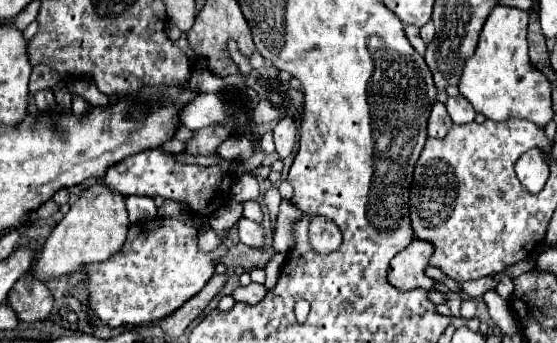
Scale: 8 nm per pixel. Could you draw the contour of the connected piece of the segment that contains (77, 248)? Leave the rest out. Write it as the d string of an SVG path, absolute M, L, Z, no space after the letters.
M104 181L90 185L82 191L82 197L76 203L72 203L70 211L44 241L44 249L36 263L34 277L44 283L52 277L68 275L72 269L82 269L86 263L104 261L112 257L118 251L118 247L122 247L128 227L130 221L126 211L126 197L122 193L110 191L110 187Z

